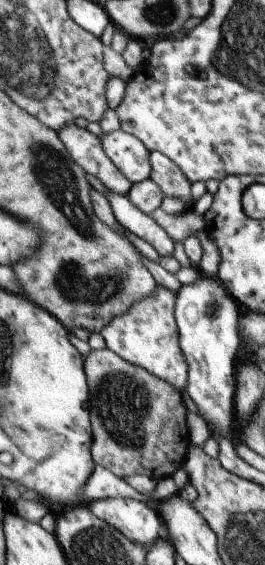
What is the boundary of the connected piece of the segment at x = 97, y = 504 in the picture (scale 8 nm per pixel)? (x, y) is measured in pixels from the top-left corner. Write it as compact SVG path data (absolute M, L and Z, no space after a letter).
M126 497L94 499L87 508L102 521L115 527L132 543L149 549L158 541L164 527L159 513L142 501Z

